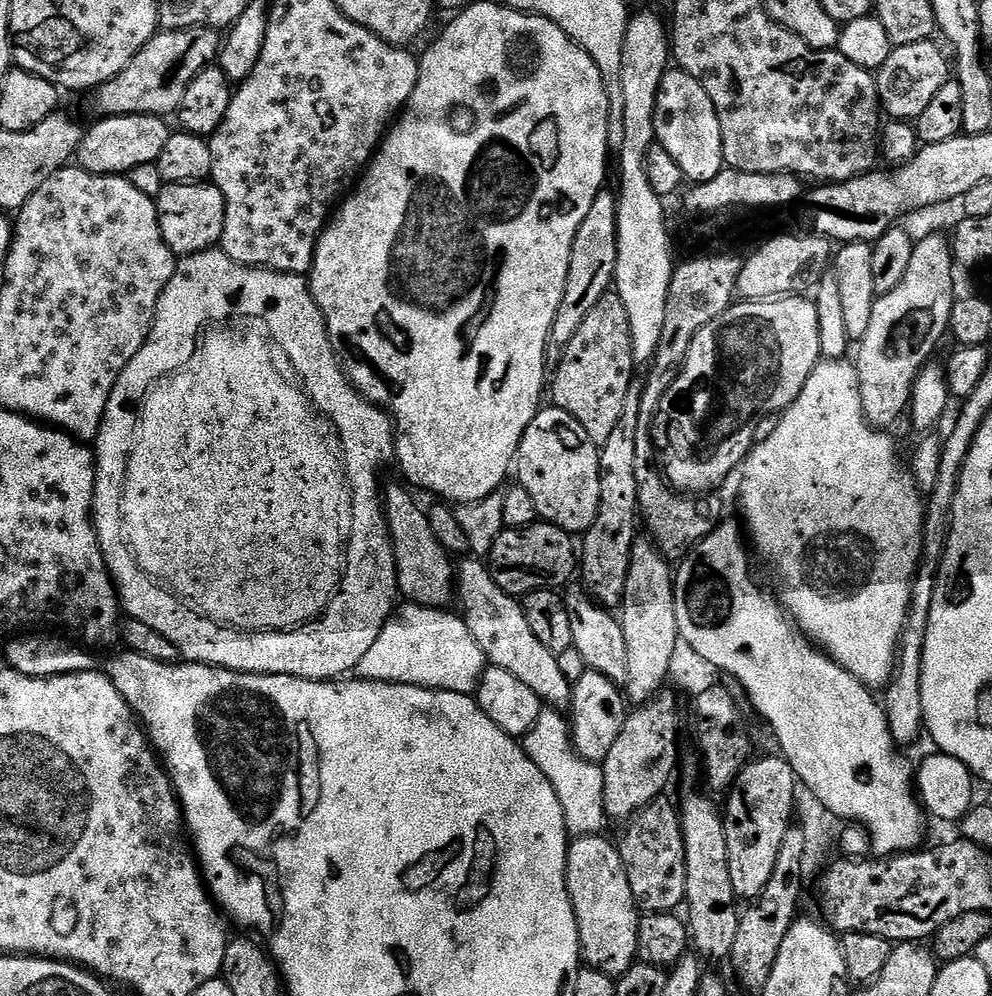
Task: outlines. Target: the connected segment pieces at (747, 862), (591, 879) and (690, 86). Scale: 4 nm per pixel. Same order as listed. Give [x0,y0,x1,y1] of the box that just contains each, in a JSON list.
[[722,754,798,902],[566,835,641,978],[654,70,725,184]]

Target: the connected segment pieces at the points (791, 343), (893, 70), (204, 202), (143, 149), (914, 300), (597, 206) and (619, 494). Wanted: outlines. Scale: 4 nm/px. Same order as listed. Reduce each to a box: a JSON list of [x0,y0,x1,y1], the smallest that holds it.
[[651,294,822,494],[875,40,950,121],[154,182,226,256],[74,116,170,176],[854,235,958,430],[548,190,616,361],[578,379,646,610]]

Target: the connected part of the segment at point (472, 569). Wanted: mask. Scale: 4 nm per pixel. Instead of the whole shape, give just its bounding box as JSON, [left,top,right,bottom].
[454,558,573,710]

